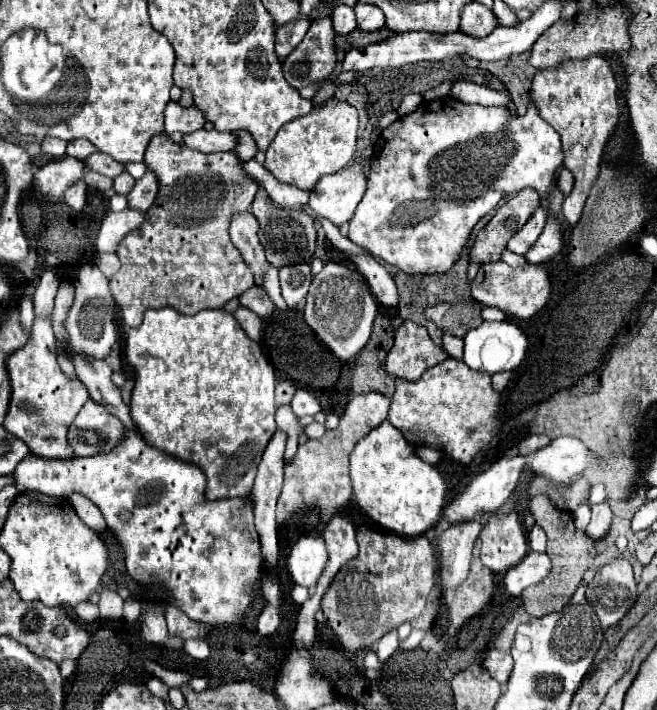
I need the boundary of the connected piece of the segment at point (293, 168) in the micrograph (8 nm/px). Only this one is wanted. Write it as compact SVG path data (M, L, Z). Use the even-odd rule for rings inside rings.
M328 98L322 106L316 106L312 114L296 118L284 124L272 148L266 152L264 166L284 184L294 184L302 190L312 190L312 186L324 176L346 168L356 152L356 132L358 132L358 112L344 100Z

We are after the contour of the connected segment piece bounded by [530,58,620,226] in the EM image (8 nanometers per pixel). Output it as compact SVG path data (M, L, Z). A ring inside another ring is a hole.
M590 58L588 62L572 62L572 66L560 66L560 70L538 70L530 98L538 108L540 116L560 134L564 150L564 166L574 174L574 188L562 204L562 214L570 226L578 224L584 202L598 180L604 144L620 118L618 106L618 84L616 76L604 58Z

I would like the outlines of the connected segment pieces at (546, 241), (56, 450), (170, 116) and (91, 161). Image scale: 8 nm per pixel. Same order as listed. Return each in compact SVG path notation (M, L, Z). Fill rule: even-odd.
M548 212L544 230L536 240L536 246L532 246L524 254L524 258L530 264L540 264L540 262L552 260L556 254L560 254L560 250L562 250L562 226L560 226L560 220L552 212Z
M36 318L30 340L14 350L6 360L12 398L2 426L16 438L24 440L34 456L40 458L72 458L74 450L68 444L68 428L84 402L90 398L88 388L80 378L68 378L56 362L56 338L48 318Z
M170 100L168 106L164 108L164 124L166 124L166 132L174 134L174 132L194 132L204 128L206 118L204 118L204 110L192 106L182 106L180 102Z
M100 152L90 154L90 156L84 160L84 164L86 164L88 170L100 172L100 174L110 176L110 178L116 178L116 174L124 172L124 166L122 166L120 162L116 162L114 158L108 158L108 154L100 154Z

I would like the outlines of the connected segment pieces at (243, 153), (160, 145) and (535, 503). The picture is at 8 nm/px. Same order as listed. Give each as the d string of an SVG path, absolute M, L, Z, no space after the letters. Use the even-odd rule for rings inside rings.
M236 132L238 138L240 138L240 144L238 148L234 150L242 160L248 160L248 158L254 158L256 156L256 142L254 138L248 134L248 132Z
M158 134L144 154L144 164L158 178L158 196L152 208L148 208L144 222L120 242L118 258L122 266L110 280L114 300L122 310L122 320L128 328L140 326L144 310L148 308L172 306L178 312L196 314L204 308L222 308L228 300L254 286L252 272L244 266L240 252L232 246L228 236L234 214L248 212L258 190L258 182L244 172L242 160L234 152L196 152L184 144L174 144L166 134Z
M538 494L538 496L534 496L530 500L530 512L532 512L536 524L548 536L546 554L552 560L550 574L538 586L530 586L528 590L522 592L522 602L524 602L526 612L530 616L538 618L538 616L546 616L546 614L552 614L552 612L560 612L568 604L568 600L572 598L572 594L580 586L584 574L592 568L594 554L590 550L594 546L594 540L586 532L576 530L572 514L566 512L566 510L558 510L556 506L552 506L552 502L550 502L550 498L546 494Z

